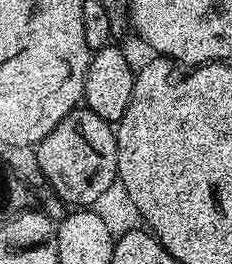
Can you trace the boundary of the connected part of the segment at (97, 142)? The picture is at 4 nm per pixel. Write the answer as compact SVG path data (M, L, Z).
M77 108L66 116L37 144L36 153L42 175L52 184L53 197L70 208L90 208L94 201L118 181L118 136L115 127L100 120L96 112Z

